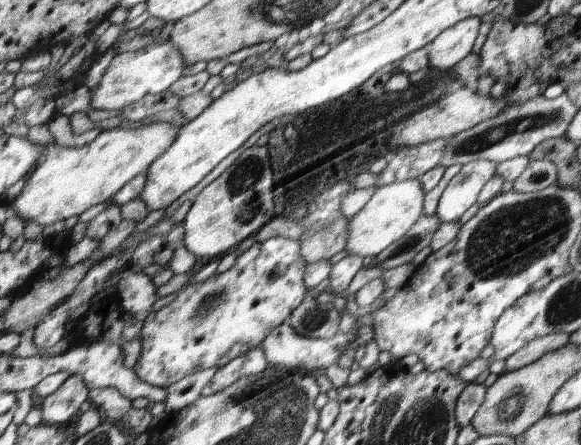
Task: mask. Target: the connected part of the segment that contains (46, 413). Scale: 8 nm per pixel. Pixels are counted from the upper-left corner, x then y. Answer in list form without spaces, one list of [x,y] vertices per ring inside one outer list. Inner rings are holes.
[[[81,374],[69,375],[56,391],[38,404],[42,409],[41,424],[57,425],[57,422],[69,420],[87,400],[87,392],[89,385],[83,382]]]

